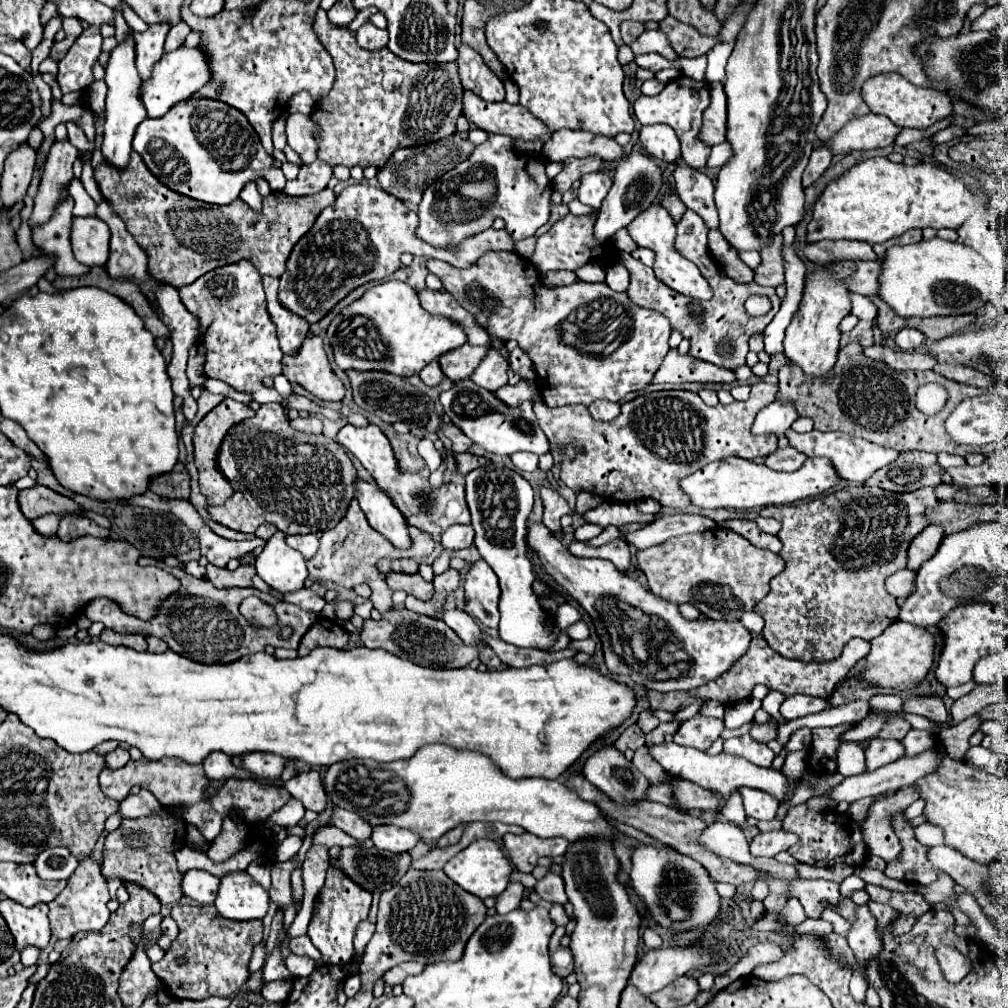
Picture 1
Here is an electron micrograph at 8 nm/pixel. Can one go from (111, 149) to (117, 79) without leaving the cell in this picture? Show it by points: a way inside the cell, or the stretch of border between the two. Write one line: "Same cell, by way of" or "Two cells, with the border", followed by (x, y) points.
Same cell, by way of (110, 136)

